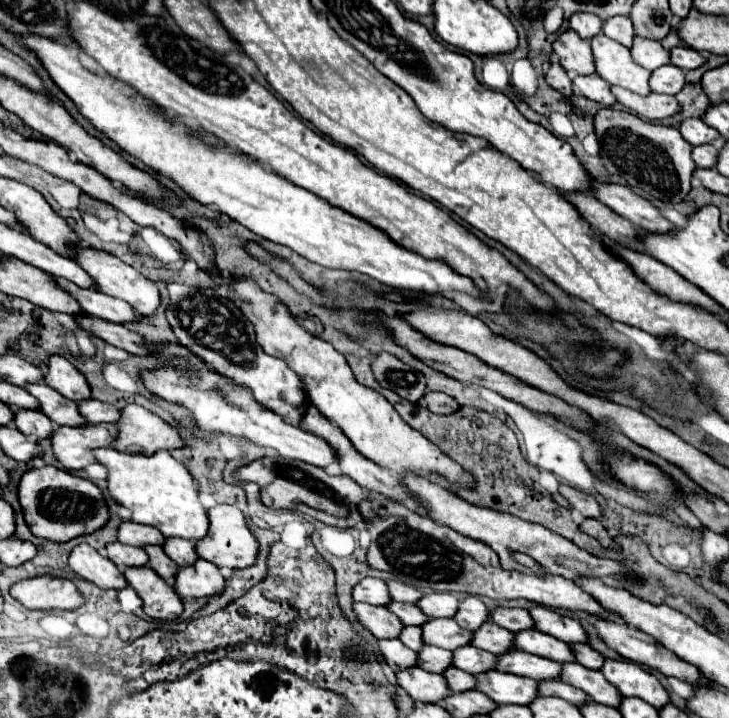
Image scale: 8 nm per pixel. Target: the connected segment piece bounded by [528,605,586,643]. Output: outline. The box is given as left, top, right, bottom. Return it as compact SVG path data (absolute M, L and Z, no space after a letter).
M534 605L528 609L532 621L536 621L536 629L542 633L548 633L560 641L566 643L586 643L586 633L580 625L580 621L566 617L566 615L558 615L552 609L546 609L542 605Z

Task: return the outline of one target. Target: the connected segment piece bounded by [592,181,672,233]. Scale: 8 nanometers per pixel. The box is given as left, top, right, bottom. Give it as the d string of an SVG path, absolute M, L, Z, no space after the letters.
M596 181L596 193L592 193L598 201L614 209L624 219L640 225L644 231L652 233L666 233L672 229L672 223L664 219L656 207L652 207L644 197L636 195L630 187L618 185L618 183L604 183Z

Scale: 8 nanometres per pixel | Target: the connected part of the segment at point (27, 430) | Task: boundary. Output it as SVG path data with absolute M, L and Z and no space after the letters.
M36 409L16 411L14 413L14 425L20 433L34 435L38 439L46 439L54 431L52 421L48 421L48 417L42 411L36 411Z

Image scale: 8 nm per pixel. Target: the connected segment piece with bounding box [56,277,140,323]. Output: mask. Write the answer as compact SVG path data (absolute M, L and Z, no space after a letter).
M62 277L56 279L56 285L62 285L62 289L68 289L68 293L72 293L72 297L76 297L76 301L80 303L84 313L92 313L94 317L112 321L112 323L126 323L126 321L134 321L140 315L124 301L106 295L106 293L98 293L92 289L80 289L78 285L72 285L70 281L64 281Z

